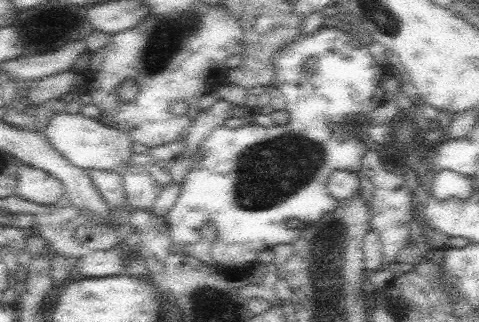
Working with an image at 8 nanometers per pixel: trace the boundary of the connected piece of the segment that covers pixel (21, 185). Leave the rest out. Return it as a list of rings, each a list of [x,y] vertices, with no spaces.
[[[20,164],[16,195],[36,204],[50,205],[65,200],[64,186],[46,170]]]

